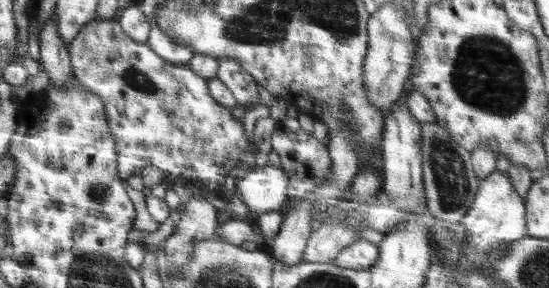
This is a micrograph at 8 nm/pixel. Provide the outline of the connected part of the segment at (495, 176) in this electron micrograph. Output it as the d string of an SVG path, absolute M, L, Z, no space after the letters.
M495 169L487 179L479 181L472 208L460 220L468 235L468 244L462 249L463 255L469 256L467 261L471 261L471 265L475 265L479 270L488 270L490 265L485 254L493 252L500 243L527 236L524 201L511 186L506 172Z

